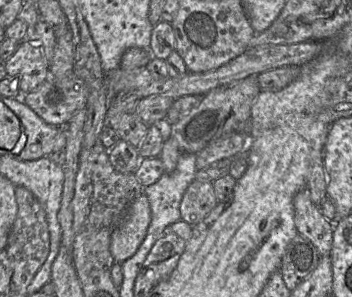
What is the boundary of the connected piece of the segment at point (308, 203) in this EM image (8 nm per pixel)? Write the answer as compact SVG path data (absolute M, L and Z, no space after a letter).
M307 187L295 195L293 205L298 233L315 245L321 257L331 256L335 223L324 217L320 208L313 203Z

